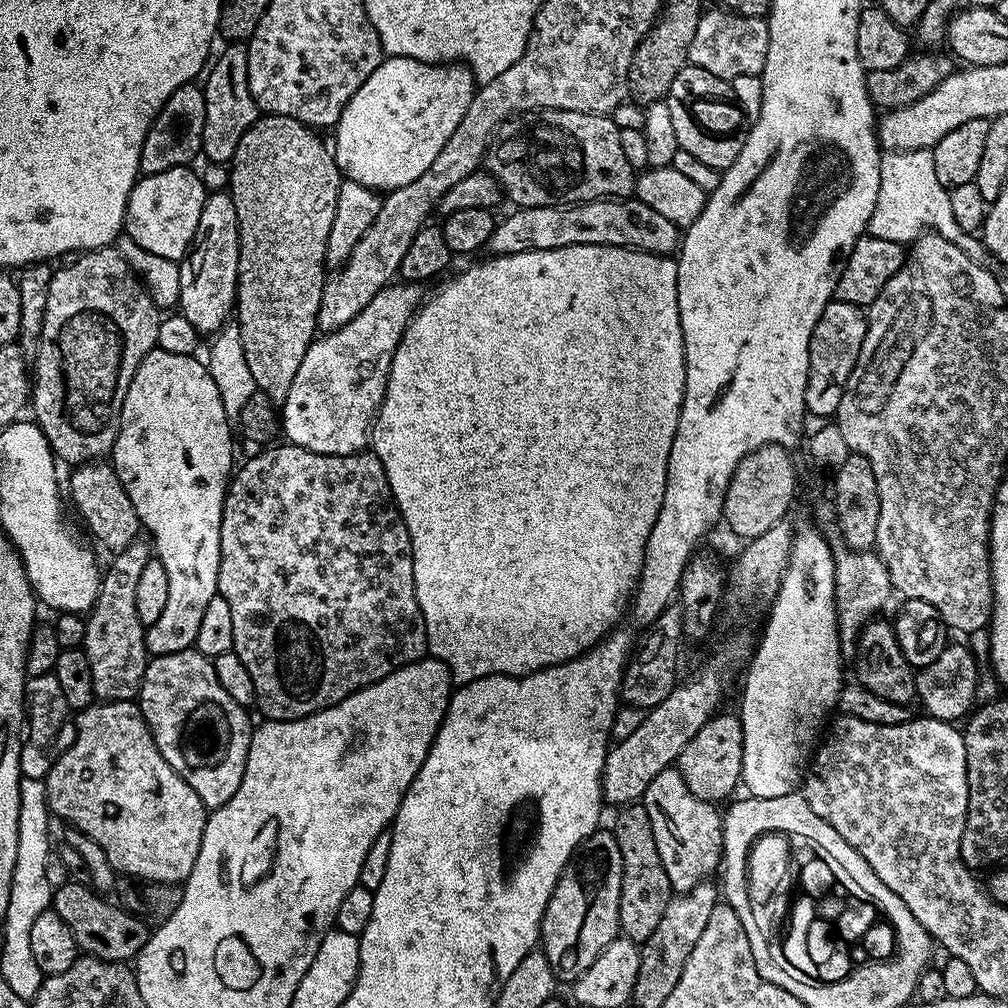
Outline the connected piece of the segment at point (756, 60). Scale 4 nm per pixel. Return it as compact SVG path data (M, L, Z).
M705 11L701 15L698 30L694 30L694 42L688 47L688 63L702 66L702 70L710 70L710 74L718 74L718 78L729 82L742 74L760 76L766 66L766 46L770 42L767 19L721 11Z

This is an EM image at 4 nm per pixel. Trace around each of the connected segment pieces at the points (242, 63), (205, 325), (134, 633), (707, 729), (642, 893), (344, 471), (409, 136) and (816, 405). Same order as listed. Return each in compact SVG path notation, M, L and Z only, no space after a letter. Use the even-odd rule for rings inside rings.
M240 42L229 43L227 47L217 60L215 57L211 61L206 72L208 81L202 84L206 98L206 126L202 130L200 147L203 159L224 165L232 161L234 150L238 150L238 142L242 142L242 134L246 134L246 130L250 130L258 118L258 109L250 94L248 81L248 49Z
M209 191L204 198L202 218L198 218L196 239L180 264L182 290L180 291L179 315L190 322L201 334L215 334L229 323L236 306L236 283L238 282L238 262L240 261L240 227L238 226L238 210L234 210L234 198L231 191Z
M138 538L126 550L115 553L103 569L98 598L84 625L83 650L90 658L90 674L94 677L94 694L100 702L135 701L150 659L146 626L138 618L134 602L138 578L150 558L150 548Z
M717 714L698 730L698 734L694 734L686 750L682 750L678 767L692 794L703 800L721 802L741 783L742 758L743 726L739 715Z
M633 802L619 809L620 817L616 820L614 831L618 850L624 859L620 880L620 928L627 939L643 946L646 938L654 934L658 918L666 910L669 900L674 895L669 869L662 866L658 850L654 846L654 826L650 826L650 814L646 814L643 803Z
M287 442L257 452L260 452L257 456L250 457L241 468L239 465L235 469L228 485L228 494L224 497L216 590L219 596L226 598L226 606L230 606L230 618L234 622L232 651L242 658L242 666L246 666L250 679L254 681L255 707L260 708L261 717L269 720L300 720L342 702L358 689L386 678L394 670L405 668L415 660L425 659L428 652L426 626L414 586L410 534L400 517L400 511L396 509L380 459L368 450L356 452L353 456L327 456Z
M389 56L358 86L354 98L346 102L340 120L334 126L336 144L334 155L336 165L347 179L367 188L374 188L381 194L393 192L395 188L406 186L430 170L430 162L442 154L446 138L454 134L462 114L470 106L474 95L472 71L457 62L454 64L427 64L409 56Z
M832 299L822 310L818 326L810 338L810 366L808 389L804 392L805 409L814 414L831 417L838 410L846 382L858 362L858 354L867 332L867 320L863 307Z

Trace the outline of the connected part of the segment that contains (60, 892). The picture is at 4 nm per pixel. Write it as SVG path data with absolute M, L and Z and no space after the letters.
M69 882L55 889L51 907L66 922L70 934L74 934L76 947L81 953L95 956L98 960L113 962L131 961L147 942L150 928L139 915L131 916L116 904L107 904L103 895L97 894L87 883Z

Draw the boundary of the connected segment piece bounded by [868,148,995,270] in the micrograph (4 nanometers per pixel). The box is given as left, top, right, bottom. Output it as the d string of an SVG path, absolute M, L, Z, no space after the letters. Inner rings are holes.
M929 149L881 155L878 202L874 202L874 214L868 223L868 232L878 238L908 246L931 230L958 246L974 266L990 270L995 265L992 253L986 250L981 237L964 232L958 222L954 222L948 194L949 189L943 188L938 182L938 174L934 174L934 158Z

